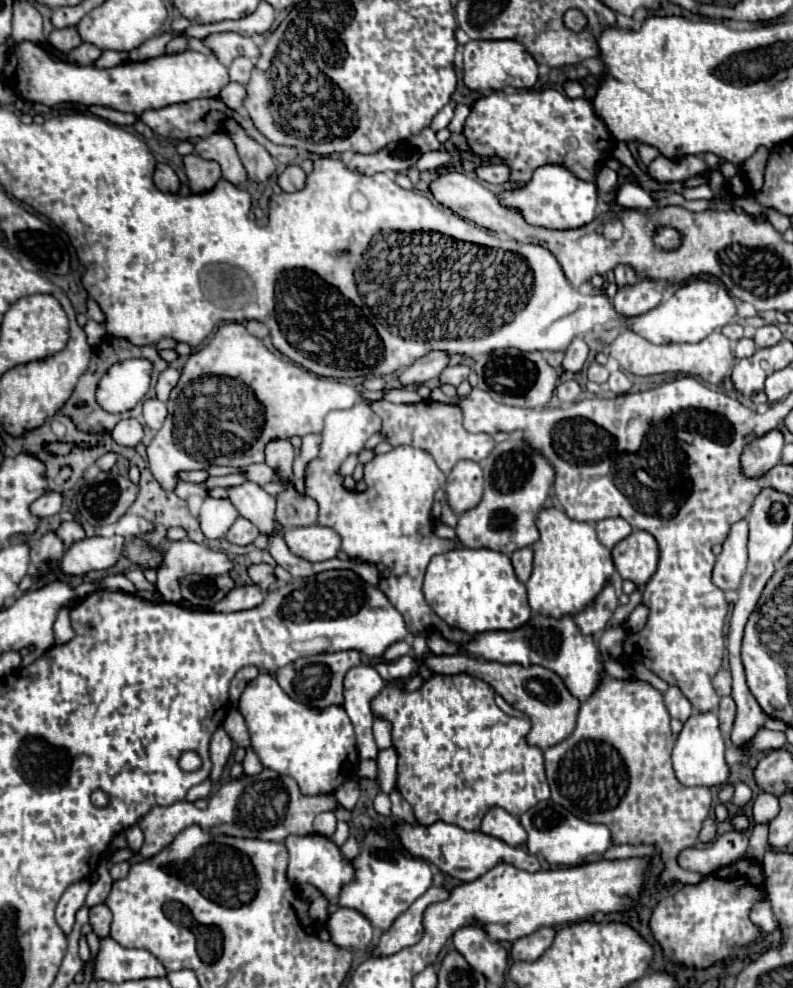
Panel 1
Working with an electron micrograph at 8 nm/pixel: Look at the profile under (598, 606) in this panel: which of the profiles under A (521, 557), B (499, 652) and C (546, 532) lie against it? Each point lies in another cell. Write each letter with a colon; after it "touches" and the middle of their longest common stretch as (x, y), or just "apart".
A: apart
B: touches (581, 631)
C: touches (593, 601)

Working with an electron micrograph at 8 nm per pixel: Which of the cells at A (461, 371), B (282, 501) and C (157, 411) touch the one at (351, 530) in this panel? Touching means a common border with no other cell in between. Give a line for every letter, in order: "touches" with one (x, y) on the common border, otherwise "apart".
A: apart
B: touches (317, 505)
C: apart

